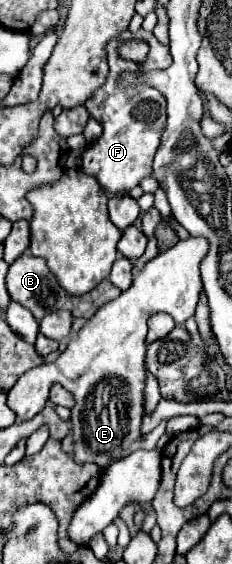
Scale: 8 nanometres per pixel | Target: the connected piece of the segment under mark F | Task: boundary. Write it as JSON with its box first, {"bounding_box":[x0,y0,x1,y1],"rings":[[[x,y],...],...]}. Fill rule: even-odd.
{"bounding_box":[82,29,170,193],"rings":[[[140,29],[136,33],[129,30],[122,32],[117,37],[112,37],[106,45],[107,62],[109,65],[110,75],[108,81],[102,89],[98,89],[86,103],[84,107],[88,109],[88,113],[102,123],[104,133],[98,141],[94,141],[86,151],[84,151],[84,159],[82,159],[82,171],[94,175],[100,185],[110,191],[110,193],[124,193],[130,191],[132,187],[136,187],[140,183],[142,177],[152,175],[152,161],[156,155],[156,149],[160,145],[160,137],[166,125],[166,105],[164,105],[164,97],[160,91],[156,91],[154,87],[148,85],[134,85],[134,87],[118,87],[118,77],[124,71],[132,73],[148,73],[148,71],[164,70],[170,63],[170,49],[168,45],[162,45],[150,31]],[[138,37],[150,43],[150,53],[146,57],[143,64],[135,64],[126,59],[118,57],[118,43]]]}

